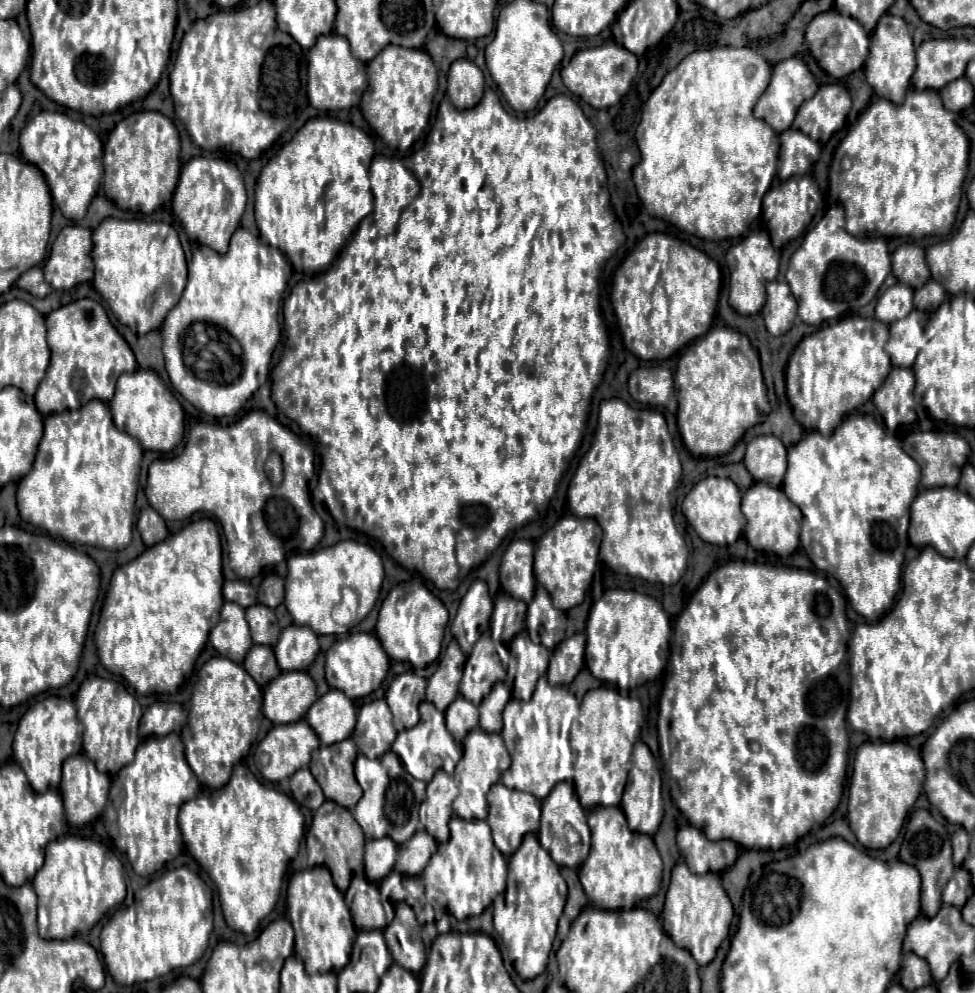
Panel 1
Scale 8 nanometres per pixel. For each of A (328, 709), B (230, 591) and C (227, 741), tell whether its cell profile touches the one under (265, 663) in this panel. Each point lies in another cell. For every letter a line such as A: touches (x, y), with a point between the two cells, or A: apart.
A: apart
B: apart
C: touches (251, 676)

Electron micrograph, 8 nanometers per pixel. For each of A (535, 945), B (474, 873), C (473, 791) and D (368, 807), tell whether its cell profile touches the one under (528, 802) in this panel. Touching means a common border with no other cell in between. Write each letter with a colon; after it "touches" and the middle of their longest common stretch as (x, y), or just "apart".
A: touches (521, 842)
B: touches (493, 840)
C: touches (486, 798)
D: apart

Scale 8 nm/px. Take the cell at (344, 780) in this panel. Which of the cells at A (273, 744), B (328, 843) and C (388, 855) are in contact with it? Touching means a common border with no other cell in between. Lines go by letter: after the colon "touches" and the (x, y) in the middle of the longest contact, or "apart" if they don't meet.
A: touches (310, 754)
B: touches (339, 804)
C: apart

